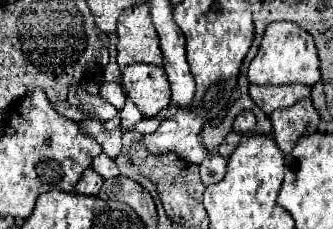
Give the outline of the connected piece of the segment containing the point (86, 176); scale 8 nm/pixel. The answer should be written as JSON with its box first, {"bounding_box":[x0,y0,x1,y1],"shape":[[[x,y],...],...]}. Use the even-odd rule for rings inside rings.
{"bounding_box":[74,168,104,196],"shape":[[[86,168],[84,174],[80,176],[78,184],[74,186],[74,192],[78,192],[78,194],[88,194],[88,196],[96,196],[96,194],[100,192],[100,188],[102,188],[102,182],[104,182],[104,180],[96,174],[96,170]]]}

